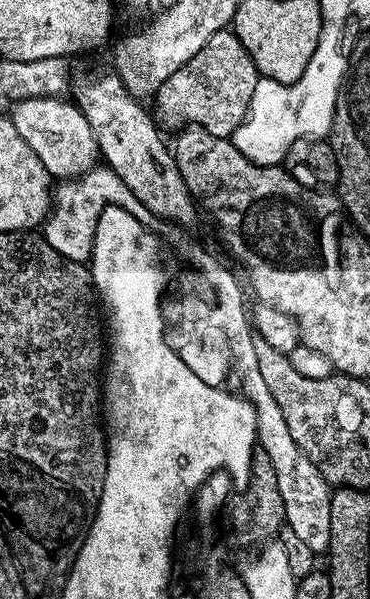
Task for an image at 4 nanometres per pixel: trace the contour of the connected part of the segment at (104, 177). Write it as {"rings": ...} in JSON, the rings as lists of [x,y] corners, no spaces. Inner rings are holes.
{"rings":[[[106,164],[95,165],[93,170],[79,174],[77,178],[62,180],[57,183],[52,194],[52,205],[44,223],[44,236],[60,256],[68,256],[68,260],[89,263],[90,253],[94,247],[96,224],[100,220],[100,212],[106,206],[119,206],[124,212],[132,212],[136,220],[147,224],[155,221],[154,213],[140,200],[136,200],[130,188],[120,180],[116,172]]]}

